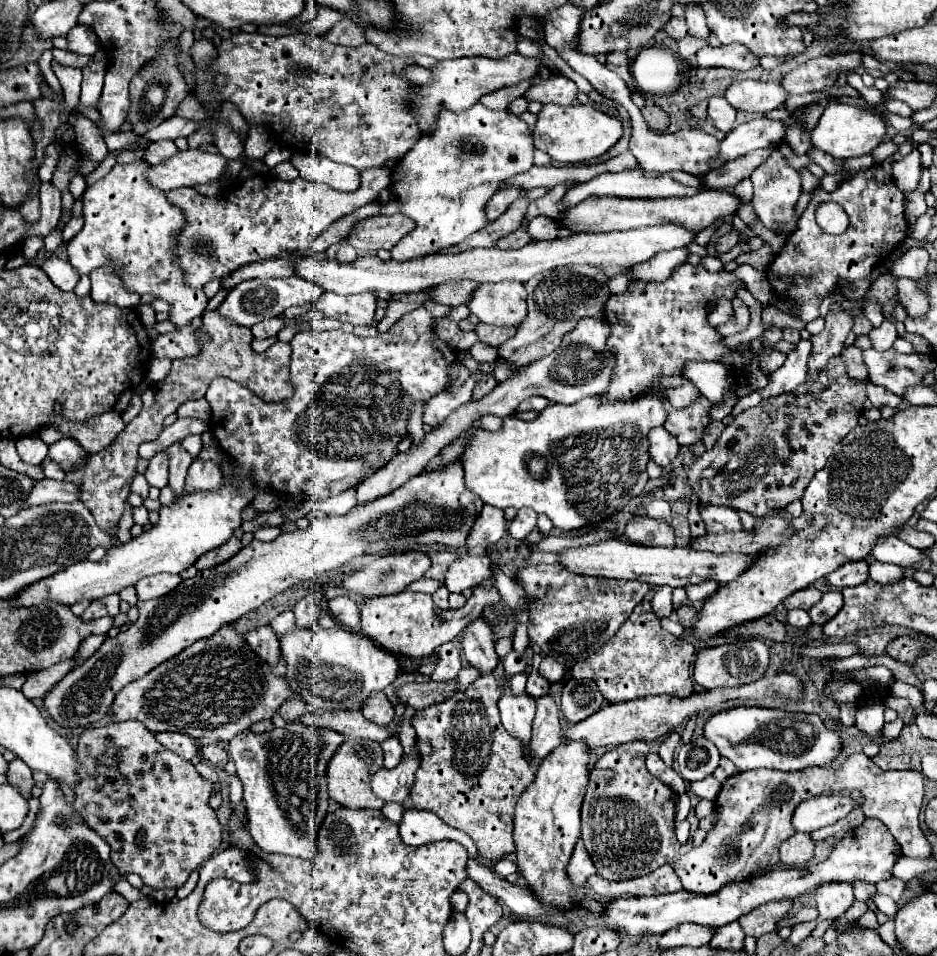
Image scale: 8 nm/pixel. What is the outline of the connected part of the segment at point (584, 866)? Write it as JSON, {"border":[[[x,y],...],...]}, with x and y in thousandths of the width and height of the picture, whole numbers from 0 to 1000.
{"border":[[[617,879],[615,887],[613,887],[613,893],[610,893],[608,906],[606,906],[606,914],[608,914],[608,921],[610,921],[615,927],[617,927],[617,925],[619,925],[619,927],[625,925],[625,921],[628,921],[632,914],[636,914],[636,908],[634,908],[634,904],[632,904],[632,897],[630,897],[630,893],[625,891],[621,879]]]}

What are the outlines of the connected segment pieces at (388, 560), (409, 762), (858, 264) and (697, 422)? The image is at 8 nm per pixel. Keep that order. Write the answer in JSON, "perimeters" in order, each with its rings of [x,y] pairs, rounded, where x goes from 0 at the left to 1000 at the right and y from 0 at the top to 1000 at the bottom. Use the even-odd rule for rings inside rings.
{"perimeters":[[[[448,575],[414,579],[369,603],[365,607],[365,615],[374,619],[384,619],[388,623],[423,621],[431,617],[438,609],[448,607],[459,590],[461,588],[457,579]]],[[[448,789],[429,793],[420,805],[406,805],[397,814],[397,826],[410,839],[431,839],[438,833],[442,810],[448,801]]],[[[939,174],[918,178],[901,188],[890,201],[871,197],[867,209],[852,230],[852,238],[839,249],[837,259],[826,268],[818,282],[818,291],[828,310],[847,314],[854,320],[854,335],[867,337],[875,331],[875,316],[888,308],[899,305],[903,314],[920,312],[931,297],[933,278],[956,262],[969,247],[969,232],[965,226],[965,203],[954,192],[952,184]],[[875,211],[892,211],[907,226],[907,236],[896,247],[882,245],[871,234],[871,218]]],[[[745,414],[745,418],[732,429],[719,429],[713,423],[711,425],[713,439],[711,439],[709,448],[724,460],[726,467],[741,464],[743,460],[747,460],[751,448],[758,444],[758,439],[756,439],[758,425],[760,423],[751,414]]]]}

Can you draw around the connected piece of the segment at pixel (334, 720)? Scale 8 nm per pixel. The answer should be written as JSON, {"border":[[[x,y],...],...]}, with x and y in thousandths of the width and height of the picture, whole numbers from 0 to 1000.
{"border":[[[342,745],[339,749],[339,759],[356,764],[365,770],[382,770],[382,772],[393,772],[399,776],[410,776],[412,772],[420,770],[414,762],[406,762],[399,755],[391,753],[386,745]]]}

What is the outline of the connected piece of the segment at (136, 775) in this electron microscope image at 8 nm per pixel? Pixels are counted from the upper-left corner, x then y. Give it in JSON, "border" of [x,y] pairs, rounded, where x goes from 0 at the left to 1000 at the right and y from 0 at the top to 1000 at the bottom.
{"border":[[[137,753],[109,762],[92,762],[83,772],[81,789],[88,801],[83,805],[88,816],[83,816],[83,822],[79,824],[81,837],[77,843],[88,858],[115,881],[117,902],[122,902],[130,914],[145,912],[152,923],[162,929],[192,929],[203,912],[213,908],[233,889],[237,864],[222,841],[228,828],[226,816],[216,814],[205,797],[166,776],[164,768],[156,764],[152,755]]]}

